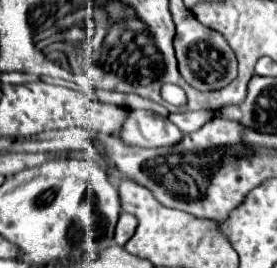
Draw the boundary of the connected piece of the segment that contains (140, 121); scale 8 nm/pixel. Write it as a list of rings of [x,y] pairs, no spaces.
[[[129,111],[119,137],[139,147],[171,147],[183,139],[183,133],[167,117],[153,111]]]

